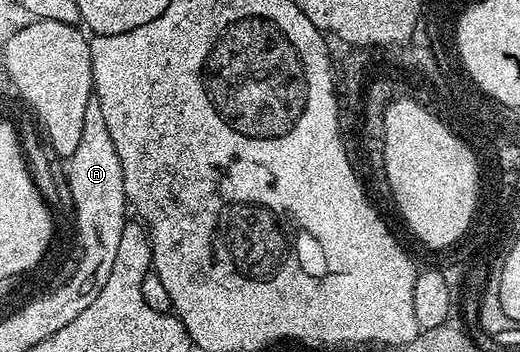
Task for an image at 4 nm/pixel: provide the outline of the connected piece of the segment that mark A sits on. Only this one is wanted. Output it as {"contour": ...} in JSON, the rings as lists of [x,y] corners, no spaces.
{"contour":[[[94,97],[86,105],[86,117],[82,120],[82,138],[78,140],[78,149],[74,149],[72,156],[67,159],[66,167],[68,167],[66,178],[72,183],[72,189],[67,194],[70,196],[73,209],[76,210],[76,235],[80,238],[80,260],[74,263],[72,267],[72,276],[70,277],[70,280],[72,280],[72,291],[70,291],[72,301],[70,301],[70,307],[76,307],[76,311],[81,313],[92,304],[94,297],[98,297],[98,293],[102,293],[102,285],[106,285],[106,283],[110,281],[110,269],[114,269],[114,256],[118,253],[118,245],[122,245],[122,229],[130,215],[128,194],[124,191],[124,182],[122,181],[122,161],[118,161],[118,149],[114,149],[114,140],[110,137],[106,120],[102,117],[102,105],[98,105],[98,101]]]}

